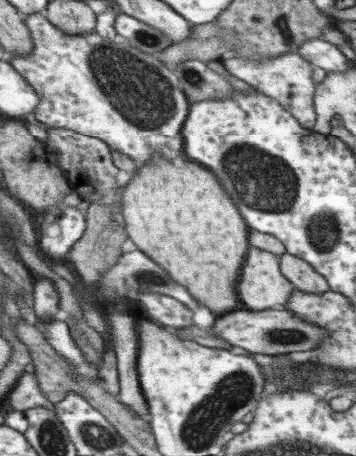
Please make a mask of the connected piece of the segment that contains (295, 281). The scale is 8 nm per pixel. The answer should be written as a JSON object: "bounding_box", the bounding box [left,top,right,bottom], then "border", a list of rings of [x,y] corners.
{"bounding_box":[279,254,330,294],"border":[[[284,254],[279,257],[279,270],[292,283],[294,290],[306,294],[326,293],[330,287],[326,280],[310,264],[295,255]]]}

